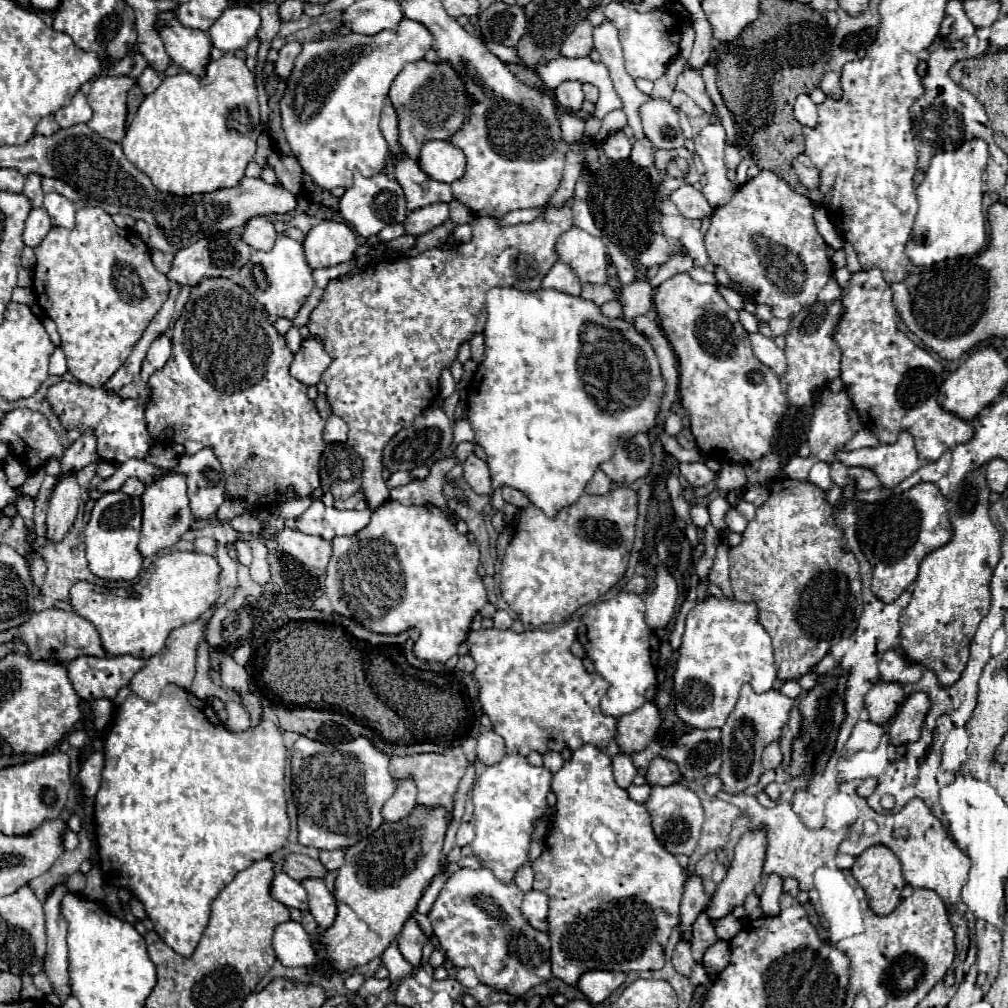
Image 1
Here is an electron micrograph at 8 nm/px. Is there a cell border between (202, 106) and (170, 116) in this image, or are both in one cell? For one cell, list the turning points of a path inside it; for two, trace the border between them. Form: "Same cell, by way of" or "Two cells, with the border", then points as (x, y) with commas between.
Same cell, by way of (195, 118)

